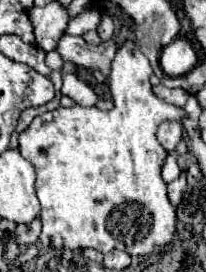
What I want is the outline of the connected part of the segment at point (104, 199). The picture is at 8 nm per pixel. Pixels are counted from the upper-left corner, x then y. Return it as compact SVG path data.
M124 42L110 68L110 90L114 98L114 108L102 112L98 108L56 108L52 112L38 114L30 126L18 136L18 152L32 162L36 168L36 196L42 204L42 232L40 242L52 248L94 248L102 254L118 248L128 252L130 256L148 256L164 250L166 244L174 240L176 234L176 212L166 194L166 182L162 180L162 166L166 160L166 152L174 152L176 144L184 136L184 128L180 122L166 120L182 120L186 116L184 108L166 104L158 96L154 96L150 86L152 68L148 58L136 48L132 42Z

